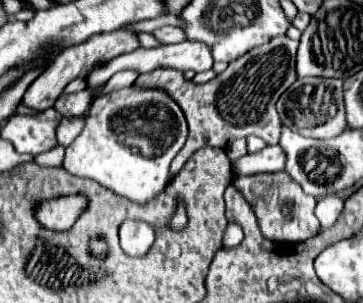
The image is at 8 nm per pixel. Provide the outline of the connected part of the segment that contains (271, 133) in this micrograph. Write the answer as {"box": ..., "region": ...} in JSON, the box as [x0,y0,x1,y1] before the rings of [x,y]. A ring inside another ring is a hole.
{"box":[135,35,297,177],"region":[[[283,35],[239,57],[225,69],[225,73],[217,75],[213,81],[203,85],[185,81],[183,72],[175,69],[157,69],[153,73],[139,75],[135,81],[137,87],[161,89],[169,93],[175,99],[175,103],[181,107],[189,123],[189,139],[171,163],[171,177],[175,177],[183,169],[183,165],[195,151],[207,145],[225,149],[235,139],[249,135],[265,139],[267,145],[277,145],[281,133],[279,131],[281,121],[275,111],[275,103],[283,95],[283,91],[287,91],[291,83],[297,79],[295,53],[297,53],[297,41]]]}

